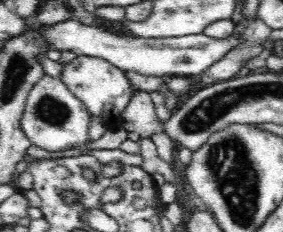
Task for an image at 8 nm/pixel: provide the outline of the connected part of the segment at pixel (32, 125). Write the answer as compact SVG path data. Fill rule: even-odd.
M45 74L29 92L21 127L27 133L31 144L49 152L63 152L63 150L85 147L85 144L92 140L89 135L91 118L87 105L69 90L65 81Z

